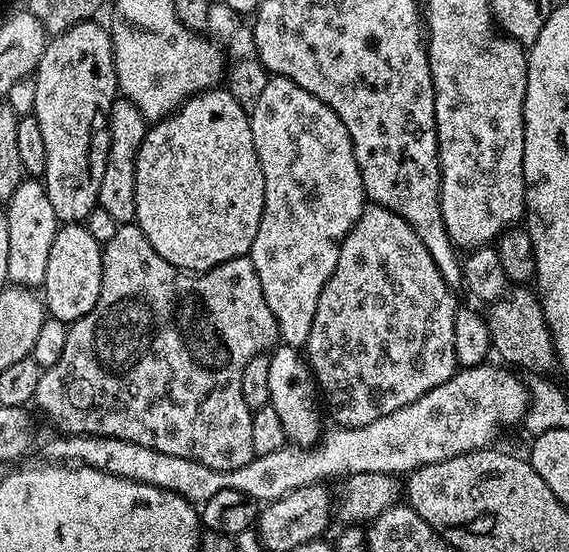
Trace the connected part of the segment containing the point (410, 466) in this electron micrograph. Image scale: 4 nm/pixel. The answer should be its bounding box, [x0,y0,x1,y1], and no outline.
[42,364,530,504]

